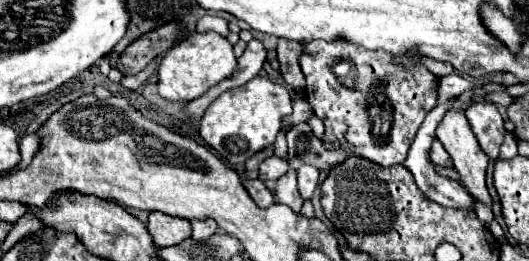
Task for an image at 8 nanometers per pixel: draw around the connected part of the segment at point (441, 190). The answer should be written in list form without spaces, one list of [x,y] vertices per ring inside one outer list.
[[[450,98],[448,102],[436,106],[436,108],[432,108],[432,110],[428,112],[424,124],[420,126],[420,130],[418,130],[418,134],[416,134],[416,140],[412,142],[412,148],[408,150],[408,160],[404,160],[402,166],[412,172],[418,188],[420,188],[422,194],[424,194],[426,198],[430,198],[432,202],[438,202],[438,204],[448,206],[448,208],[466,208],[466,210],[472,210],[472,208],[474,208],[474,200],[472,200],[472,196],[466,192],[466,188],[464,188],[460,182],[454,182],[454,180],[448,180],[448,178],[440,176],[440,174],[434,170],[434,166],[432,166],[432,162],[430,162],[430,156],[428,156],[428,152],[430,152],[430,148],[432,148],[432,142],[434,142],[434,138],[436,138],[436,134],[434,134],[434,132],[436,132],[436,126],[440,124],[440,120],[442,120],[442,116],[444,116],[444,110],[446,110],[452,102],[454,102],[454,98]]]

